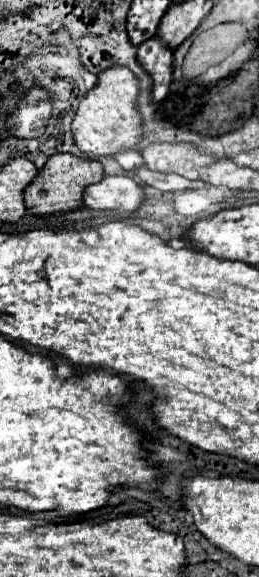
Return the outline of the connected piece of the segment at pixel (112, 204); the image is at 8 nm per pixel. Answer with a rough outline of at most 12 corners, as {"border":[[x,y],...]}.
{"border":[[128,176],[88,186],[92,210],[134,212],[144,188]]}

